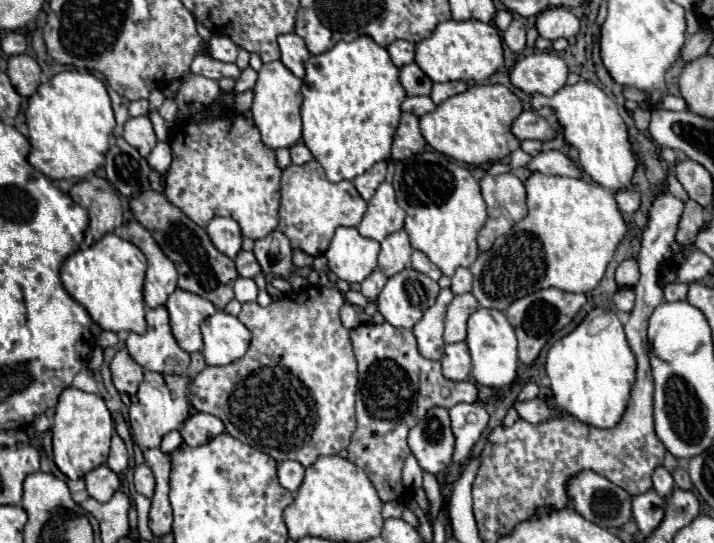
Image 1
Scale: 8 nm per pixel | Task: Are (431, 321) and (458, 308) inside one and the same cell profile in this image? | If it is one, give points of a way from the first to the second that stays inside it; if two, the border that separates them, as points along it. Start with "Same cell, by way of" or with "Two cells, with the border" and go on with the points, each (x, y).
Two cells, with the border (445, 343), (443, 339), (443, 331), (445, 328), (445, 313), (448, 304), (452, 302), (455, 295)

